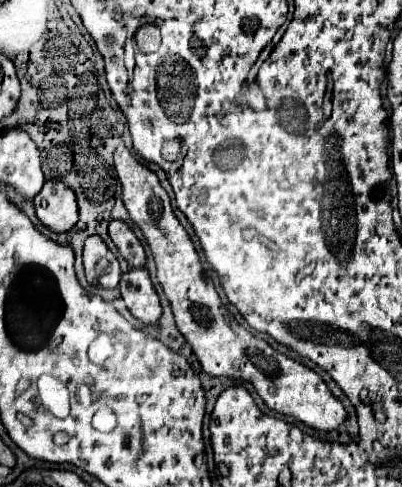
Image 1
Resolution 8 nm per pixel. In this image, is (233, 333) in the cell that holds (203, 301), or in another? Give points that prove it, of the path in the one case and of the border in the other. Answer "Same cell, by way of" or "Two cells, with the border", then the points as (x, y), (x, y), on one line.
Same cell, by way of (214, 306), (230, 334)

